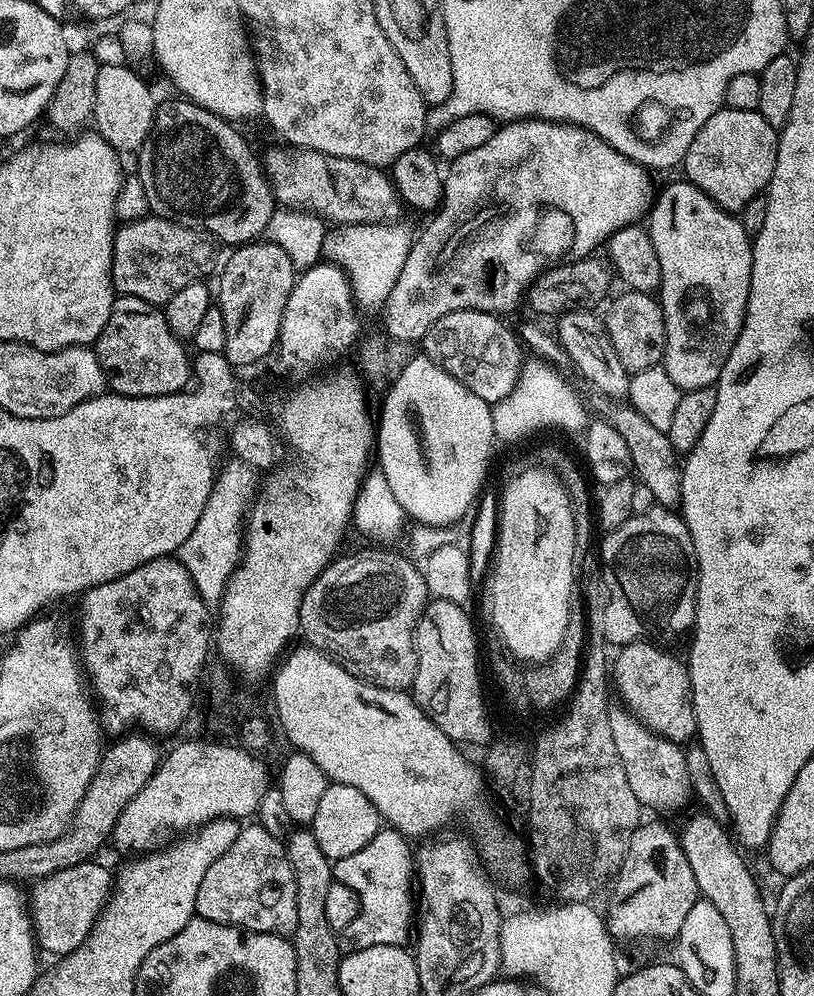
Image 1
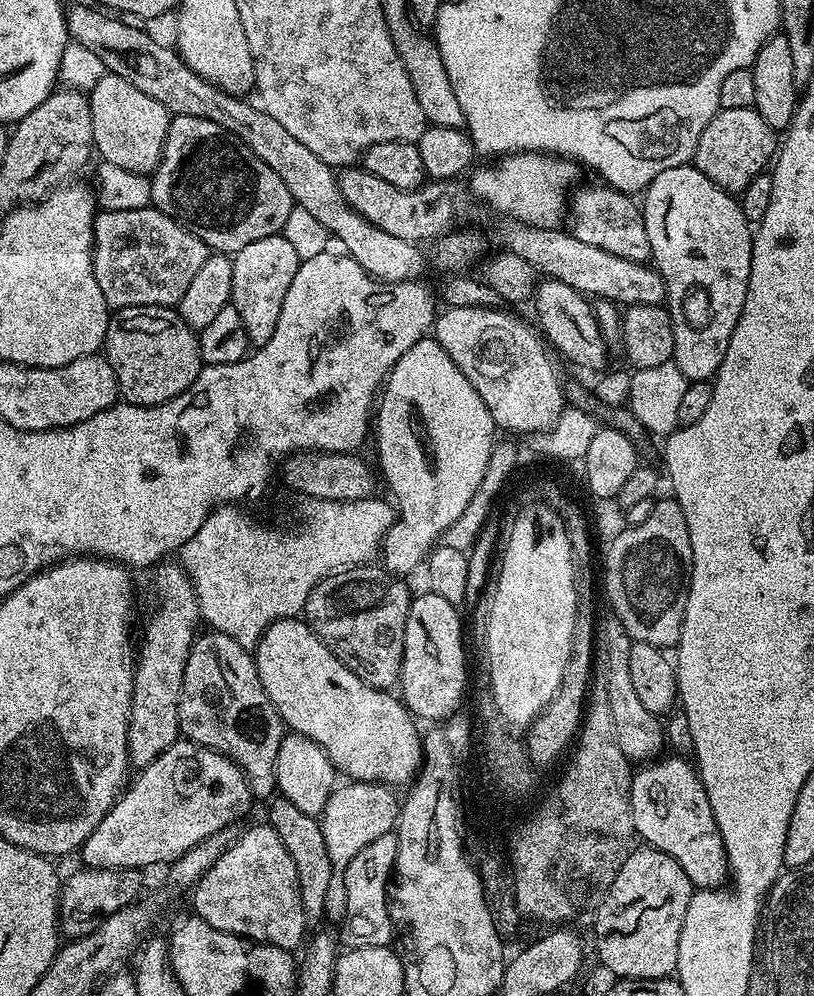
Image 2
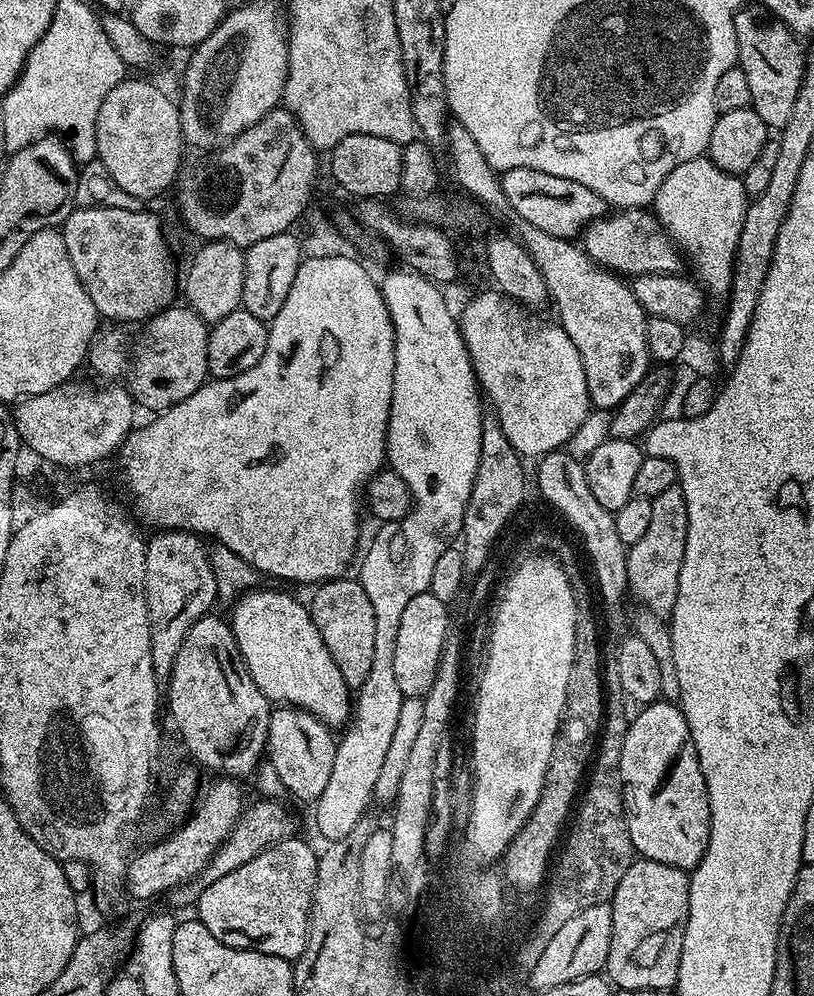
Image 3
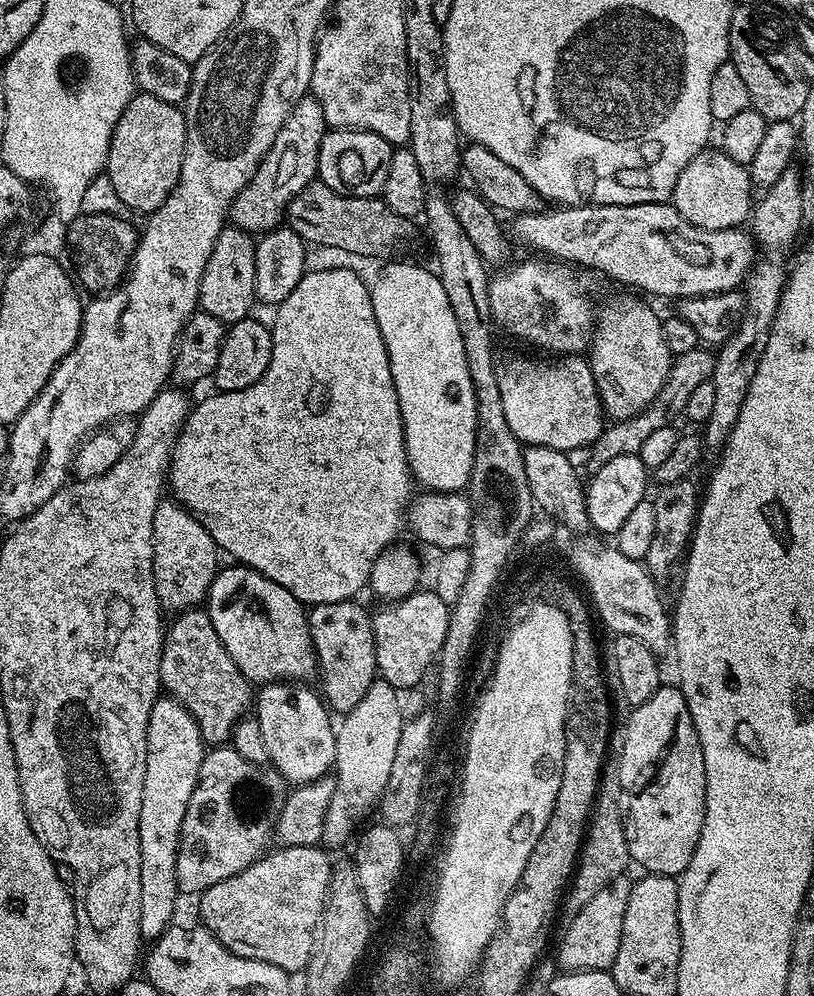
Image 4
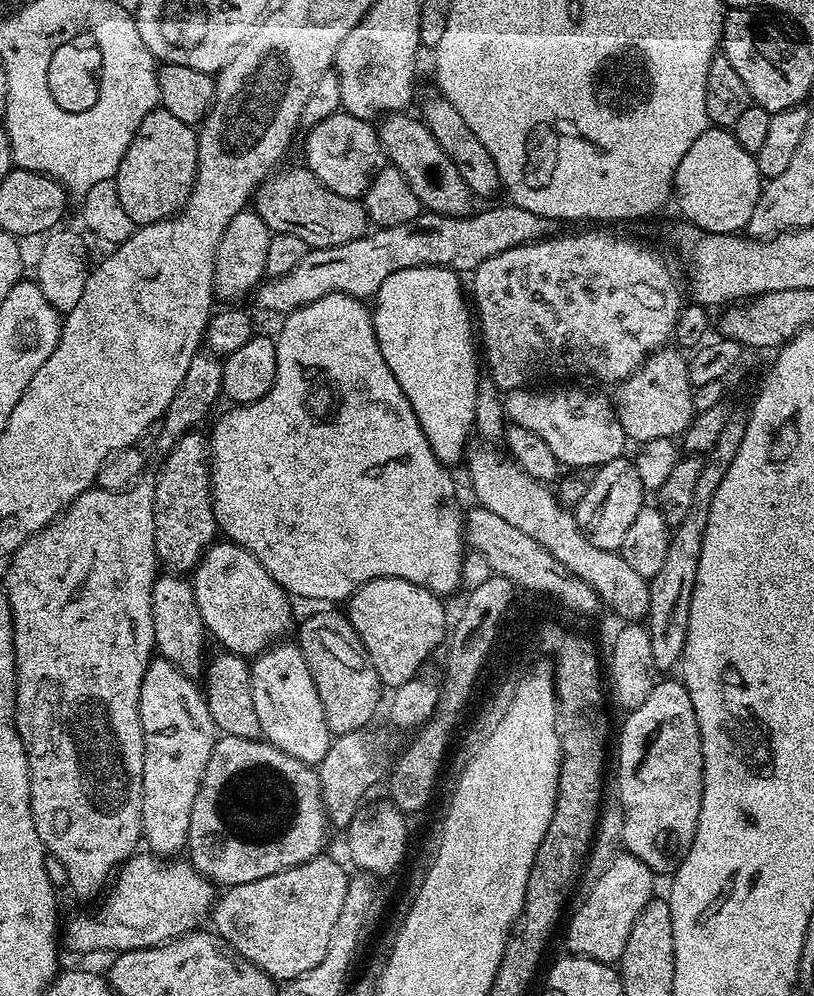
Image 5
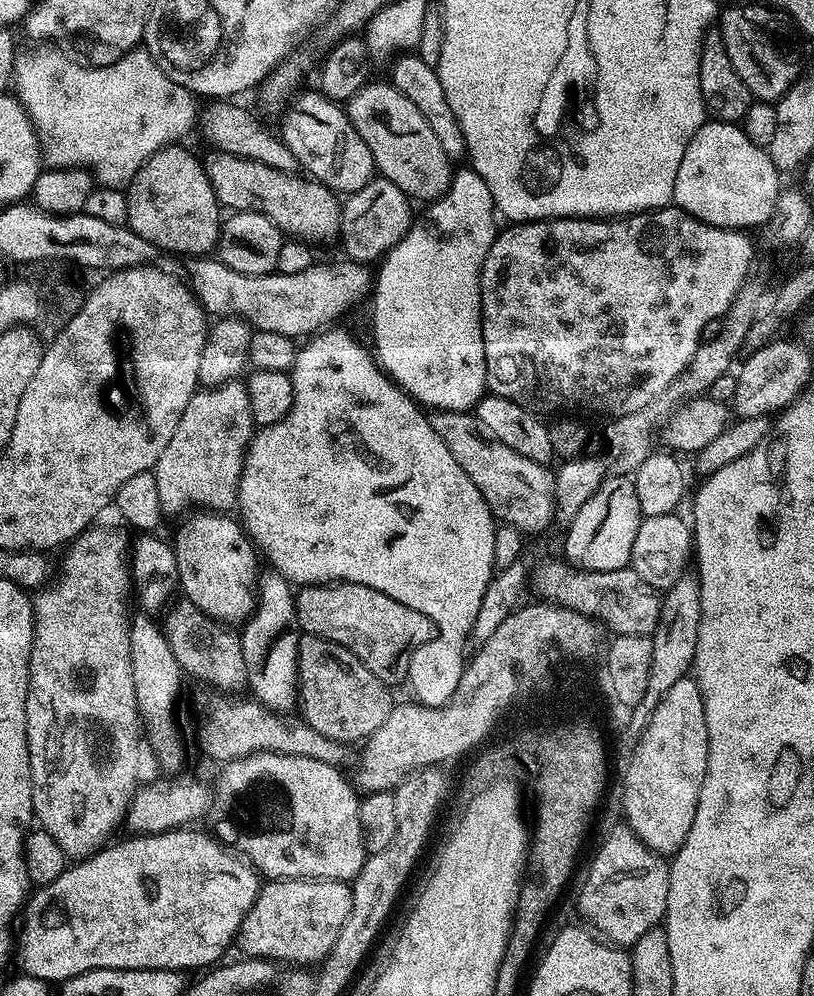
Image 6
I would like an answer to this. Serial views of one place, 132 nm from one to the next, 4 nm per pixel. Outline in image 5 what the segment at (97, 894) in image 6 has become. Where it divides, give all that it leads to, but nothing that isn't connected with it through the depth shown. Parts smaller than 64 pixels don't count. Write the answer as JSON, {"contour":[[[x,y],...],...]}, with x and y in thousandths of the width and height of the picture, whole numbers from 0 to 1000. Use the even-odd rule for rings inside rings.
{"contour":[[[163,857],[147,868],[141,877],[140,883],[136,885],[135,891],[131,893],[130,899],[122,905],[123,913],[119,914],[118,920],[93,920],[84,928],[84,948],[93,956],[138,956],[136,958],[146,958],[149,956],[158,956],[160,954],[170,954],[171,952],[183,952],[190,948],[201,948],[205,944],[213,944],[215,940],[224,940],[229,936],[233,936],[247,931],[249,924],[254,925],[258,920],[258,913],[263,908],[263,889],[259,884],[254,884],[252,880],[246,880],[243,873],[236,871],[235,866],[226,861],[206,861],[201,862],[190,857]]]}

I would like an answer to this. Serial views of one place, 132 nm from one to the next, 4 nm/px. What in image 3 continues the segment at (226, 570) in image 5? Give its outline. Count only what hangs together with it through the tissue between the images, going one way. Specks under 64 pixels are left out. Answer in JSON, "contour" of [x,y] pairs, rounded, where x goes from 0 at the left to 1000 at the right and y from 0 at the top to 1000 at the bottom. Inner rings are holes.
{"contour":[[[318,590],[299,595],[284,607],[283,617],[285,636],[307,681],[335,708],[376,713],[409,733],[426,728],[435,715],[435,703],[396,645],[396,637],[391,637],[391,629],[386,629],[382,613],[354,594]]]}

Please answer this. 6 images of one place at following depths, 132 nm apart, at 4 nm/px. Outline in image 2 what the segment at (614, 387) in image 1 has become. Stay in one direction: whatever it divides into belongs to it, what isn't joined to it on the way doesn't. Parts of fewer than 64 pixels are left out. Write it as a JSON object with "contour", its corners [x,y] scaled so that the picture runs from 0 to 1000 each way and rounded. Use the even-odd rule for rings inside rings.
{"contour":[[[668,279],[660,284],[654,294],[651,308],[658,312],[657,324],[670,342],[684,354],[688,352],[700,364],[713,369],[737,369],[746,363],[748,346],[737,335],[732,314],[725,306],[724,298],[716,293],[705,291],[705,287],[695,287],[695,283]]]}

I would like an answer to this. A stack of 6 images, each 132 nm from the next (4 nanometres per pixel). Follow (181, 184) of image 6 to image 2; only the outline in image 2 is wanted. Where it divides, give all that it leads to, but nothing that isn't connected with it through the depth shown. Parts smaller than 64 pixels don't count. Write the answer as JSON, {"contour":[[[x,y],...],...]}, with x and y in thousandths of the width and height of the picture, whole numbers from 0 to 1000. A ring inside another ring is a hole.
{"contour":[[[130,74],[107,93],[115,153],[127,164],[186,175],[199,159],[209,113],[155,78]]]}

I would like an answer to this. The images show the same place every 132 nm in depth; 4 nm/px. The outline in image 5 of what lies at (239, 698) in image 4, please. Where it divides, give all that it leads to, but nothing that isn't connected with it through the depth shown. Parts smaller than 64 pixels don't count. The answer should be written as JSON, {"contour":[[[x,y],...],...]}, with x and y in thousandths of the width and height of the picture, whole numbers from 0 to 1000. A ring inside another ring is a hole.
{"contour":[[[216,576],[193,577],[187,588],[187,615],[192,655],[200,662],[209,664],[224,677],[244,680],[253,671],[253,632],[248,624],[248,616],[243,612],[243,604],[236,595],[235,585]]]}

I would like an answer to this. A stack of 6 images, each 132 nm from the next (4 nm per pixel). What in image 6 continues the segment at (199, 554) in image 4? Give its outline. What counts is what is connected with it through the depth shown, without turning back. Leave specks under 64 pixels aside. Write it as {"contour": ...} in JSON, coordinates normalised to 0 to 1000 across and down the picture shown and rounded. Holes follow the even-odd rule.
{"contour":[[[286,384],[267,390],[241,393],[233,400],[233,408],[229,408],[224,421],[219,424],[219,432],[214,432],[209,444],[204,444],[204,452],[199,452],[189,471],[194,484],[194,504],[198,515],[206,519],[221,518],[230,510],[259,512],[265,516],[289,511],[300,456],[311,437],[310,409],[299,385]]]}

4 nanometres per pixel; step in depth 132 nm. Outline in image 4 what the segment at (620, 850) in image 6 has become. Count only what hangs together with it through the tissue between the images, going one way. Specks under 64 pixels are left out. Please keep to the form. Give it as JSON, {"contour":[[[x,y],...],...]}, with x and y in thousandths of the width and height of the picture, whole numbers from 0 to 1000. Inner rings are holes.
{"contour":[[[764,879],[749,890],[735,894],[704,924],[697,925],[698,933],[688,944],[683,960],[693,976],[744,976],[759,962],[759,946],[764,946],[764,922],[769,918],[769,906],[774,902],[776,888],[770,879]]]}

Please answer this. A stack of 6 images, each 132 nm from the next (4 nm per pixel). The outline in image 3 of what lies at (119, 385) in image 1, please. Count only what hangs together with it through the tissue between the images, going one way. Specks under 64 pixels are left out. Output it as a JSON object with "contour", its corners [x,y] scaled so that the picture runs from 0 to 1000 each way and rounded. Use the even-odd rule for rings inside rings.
{"contour":[[[214,308],[193,312],[181,322],[177,346],[168,357],[166,354],[165,368],[156,379],[158,382],[155,386],[162,401],[173,411],[183,410],[187,416],[205,414],[219,404],[233,400],[233,396],[238,396],[238,392],[243,392],[257,381],[253,363],[257,326],[235,309]]]}

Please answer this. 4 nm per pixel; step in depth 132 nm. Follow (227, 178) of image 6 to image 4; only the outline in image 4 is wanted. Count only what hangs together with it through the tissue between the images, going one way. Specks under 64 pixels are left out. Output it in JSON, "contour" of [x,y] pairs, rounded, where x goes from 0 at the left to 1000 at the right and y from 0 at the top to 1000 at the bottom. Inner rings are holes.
{"contour":[[[385,183],[354,204],[353,228],[361,230],[380,246],[414,249],[432,257],[477,257],[501,237],[502,218],[484,215],[471,200],[456,197],[421,197],[405,187]]]}

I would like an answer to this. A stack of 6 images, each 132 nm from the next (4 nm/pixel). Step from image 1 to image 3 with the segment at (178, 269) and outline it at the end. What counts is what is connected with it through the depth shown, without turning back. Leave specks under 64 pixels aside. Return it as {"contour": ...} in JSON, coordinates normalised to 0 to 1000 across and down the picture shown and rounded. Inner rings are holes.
{"contour":[[[92,208],[75,226],[74,234],[81,253],[97,282],[106,287],[111,301],[127,320],[145,323],[181,322],[213,301],[219,281],[214,279],[214,261],[209,255],[195,219],[178,210],[149,211],[139,208]]]}

